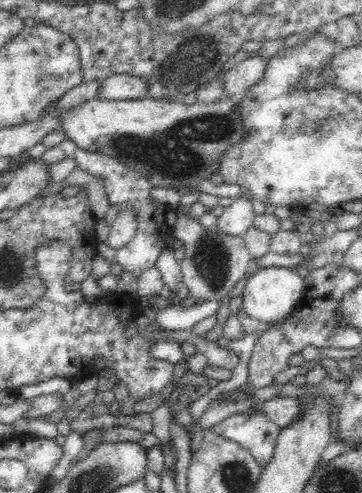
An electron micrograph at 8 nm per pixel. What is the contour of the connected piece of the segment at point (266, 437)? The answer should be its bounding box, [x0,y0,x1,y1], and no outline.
[210,411,281,468]

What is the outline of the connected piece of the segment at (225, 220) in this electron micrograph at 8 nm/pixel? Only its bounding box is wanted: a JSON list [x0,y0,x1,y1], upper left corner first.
[215,198,255,237]

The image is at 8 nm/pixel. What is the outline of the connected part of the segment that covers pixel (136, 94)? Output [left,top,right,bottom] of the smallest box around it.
[96,74,148,100]

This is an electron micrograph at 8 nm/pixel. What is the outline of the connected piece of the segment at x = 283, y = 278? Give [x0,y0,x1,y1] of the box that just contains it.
[238,266,304,326]

